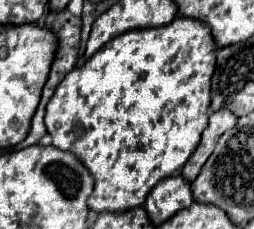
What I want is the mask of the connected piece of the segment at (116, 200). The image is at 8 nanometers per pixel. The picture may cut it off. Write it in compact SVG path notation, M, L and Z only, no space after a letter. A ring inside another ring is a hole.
M177 16L167 26L147 28L147 30L133 30L133 32L125 32L125 34L113 38L93 58L89 58L81 68L73 68L61 80L61 84L57 86L55 94L51 96L51 100L47 104L45 126L47 126L49 136L53 138L51 144L55 148L59 148L59 150L67 150L67 152L75 150L75 156L91 172L91 176L95 180L95 190L93 190L93 196L89 200L91 210L95 210L95 212L105 212L105 210L107 212L127 212L127 210L133 210L133 208L137 208L137 206L141 206L145 202L145 196L149 194L149 190L157 182L181 172L183 164L187 162L187 158L197 148L197 144L201 140L201 132L205 130L207 120L209 120L209 78L213 74L213 66L215 66L215 50L213 50L213 42L209 42L209 30L205 30L205 26L201 26L201 22L189 22L189 18Z

